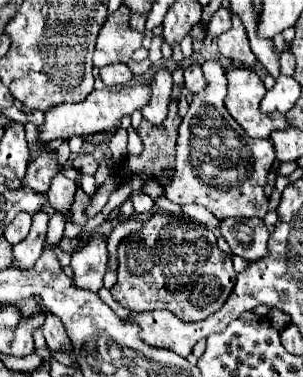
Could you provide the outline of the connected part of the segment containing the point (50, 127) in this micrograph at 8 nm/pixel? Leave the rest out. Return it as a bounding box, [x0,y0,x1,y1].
[37,86,149,142]

